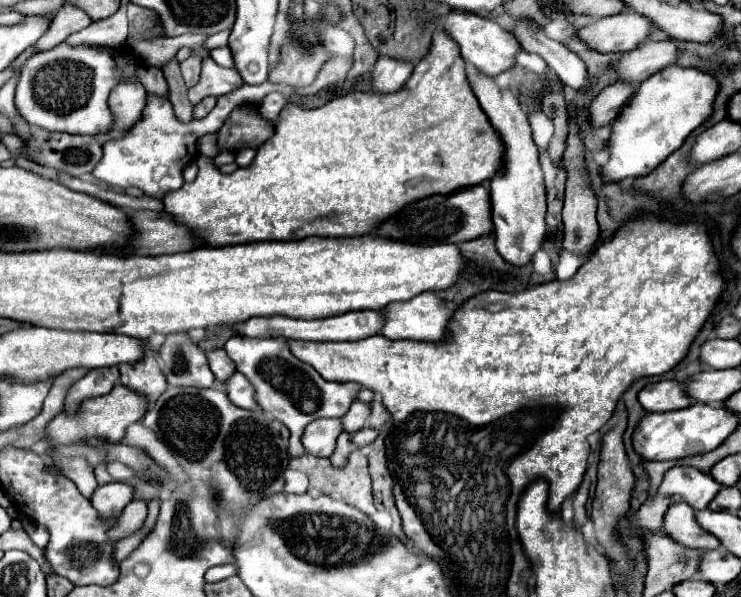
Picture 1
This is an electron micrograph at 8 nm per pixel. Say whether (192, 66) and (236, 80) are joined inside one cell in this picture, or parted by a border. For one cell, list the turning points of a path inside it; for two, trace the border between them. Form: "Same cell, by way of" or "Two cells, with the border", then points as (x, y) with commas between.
Two cells, with the border (189, 88), (195, 87), (199, 83), (202, 72), (203, 60)

